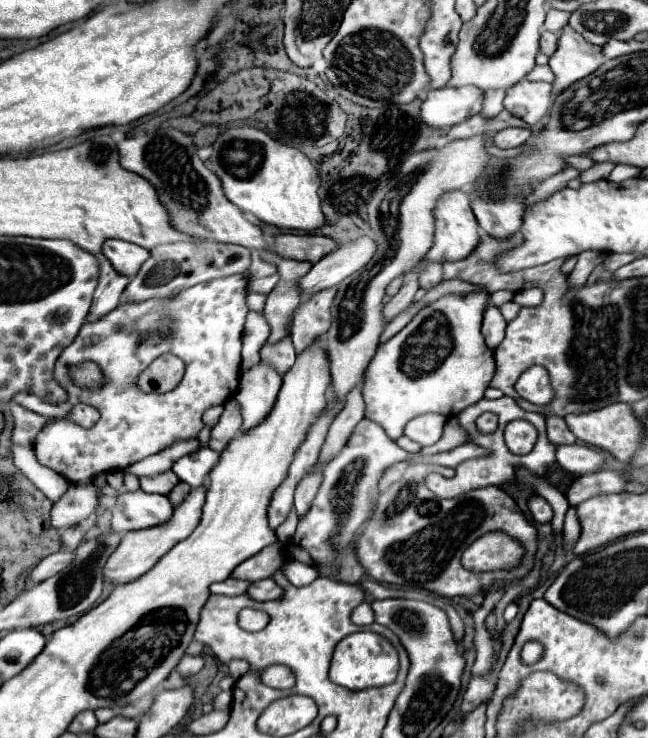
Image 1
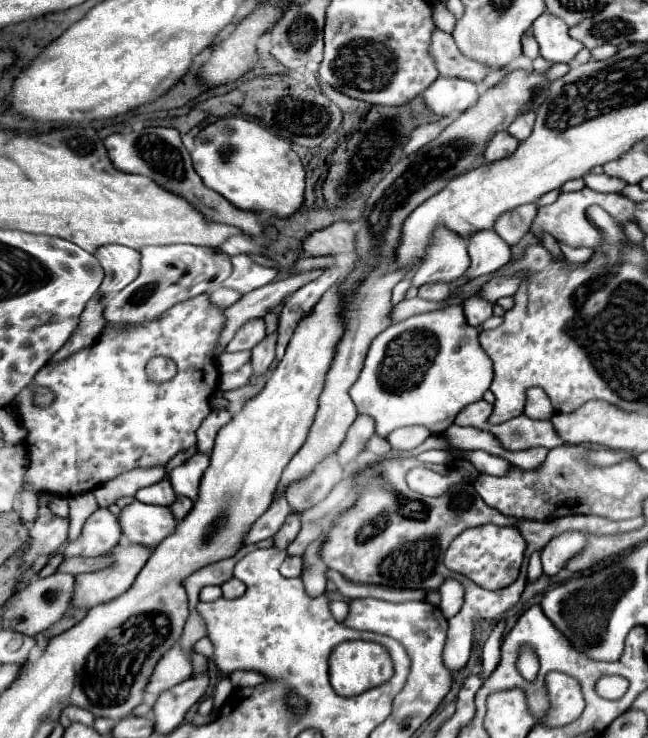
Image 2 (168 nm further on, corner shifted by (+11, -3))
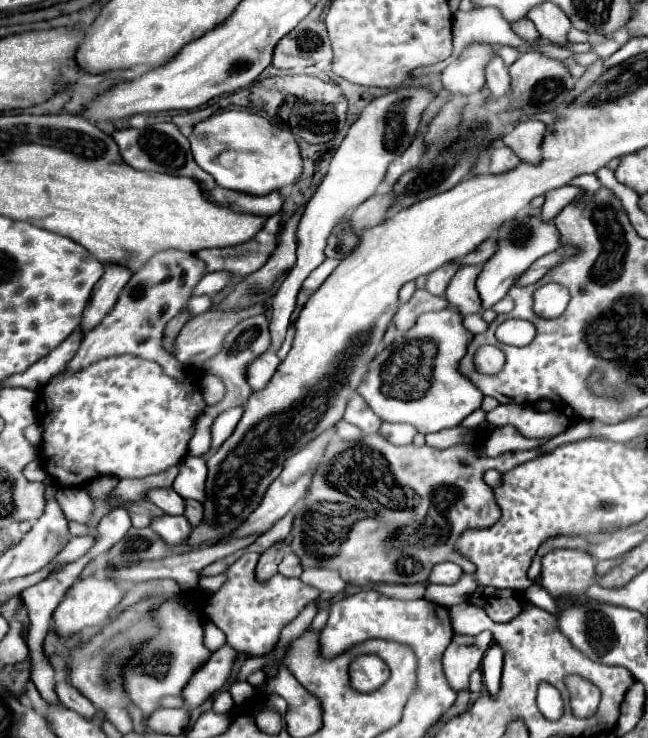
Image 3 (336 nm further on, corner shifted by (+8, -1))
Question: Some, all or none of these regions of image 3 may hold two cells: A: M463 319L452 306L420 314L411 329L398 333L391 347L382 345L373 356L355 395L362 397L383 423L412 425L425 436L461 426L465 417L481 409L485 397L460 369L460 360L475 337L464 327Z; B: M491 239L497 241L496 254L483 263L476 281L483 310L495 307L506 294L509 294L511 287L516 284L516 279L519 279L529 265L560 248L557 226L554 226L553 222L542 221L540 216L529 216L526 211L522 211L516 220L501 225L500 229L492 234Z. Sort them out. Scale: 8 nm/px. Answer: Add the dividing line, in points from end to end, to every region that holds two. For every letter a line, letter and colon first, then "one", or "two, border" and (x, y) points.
A: one
B: one

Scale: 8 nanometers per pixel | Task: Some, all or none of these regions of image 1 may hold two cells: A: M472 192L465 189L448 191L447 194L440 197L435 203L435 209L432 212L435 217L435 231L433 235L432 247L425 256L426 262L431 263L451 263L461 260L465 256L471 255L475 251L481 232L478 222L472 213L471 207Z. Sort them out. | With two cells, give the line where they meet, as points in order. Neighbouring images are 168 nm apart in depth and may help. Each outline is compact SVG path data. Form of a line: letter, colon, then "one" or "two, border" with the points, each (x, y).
A: one

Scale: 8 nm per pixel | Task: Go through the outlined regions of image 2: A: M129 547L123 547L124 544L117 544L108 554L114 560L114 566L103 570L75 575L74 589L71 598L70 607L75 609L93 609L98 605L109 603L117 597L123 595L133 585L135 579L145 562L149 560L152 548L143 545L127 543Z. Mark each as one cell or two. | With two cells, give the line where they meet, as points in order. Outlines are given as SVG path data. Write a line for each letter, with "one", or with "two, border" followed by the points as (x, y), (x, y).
A: one

